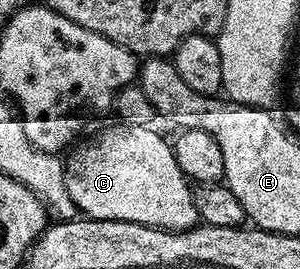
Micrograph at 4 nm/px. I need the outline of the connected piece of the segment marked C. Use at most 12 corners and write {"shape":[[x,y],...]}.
{"shape":[[117,122],[63,160],[90,219],[189,231],[173,144]]}

